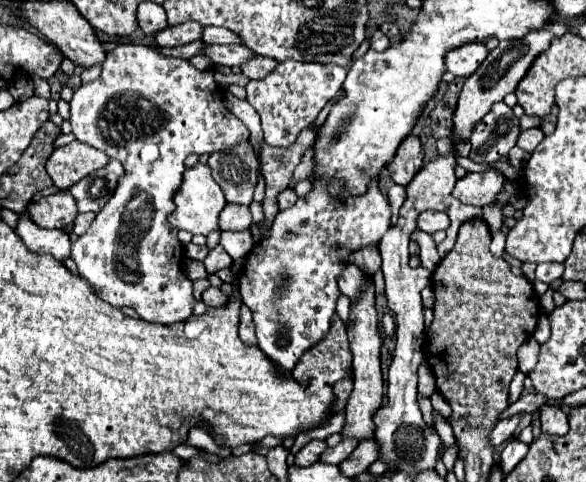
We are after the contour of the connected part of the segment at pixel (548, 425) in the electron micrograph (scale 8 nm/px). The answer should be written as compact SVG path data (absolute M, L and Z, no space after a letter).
M544 405L538 409L540 413L540 423L542 423L542 431L548 435L564 435L568 433L568 417L562 409L552 407L552 405Z

